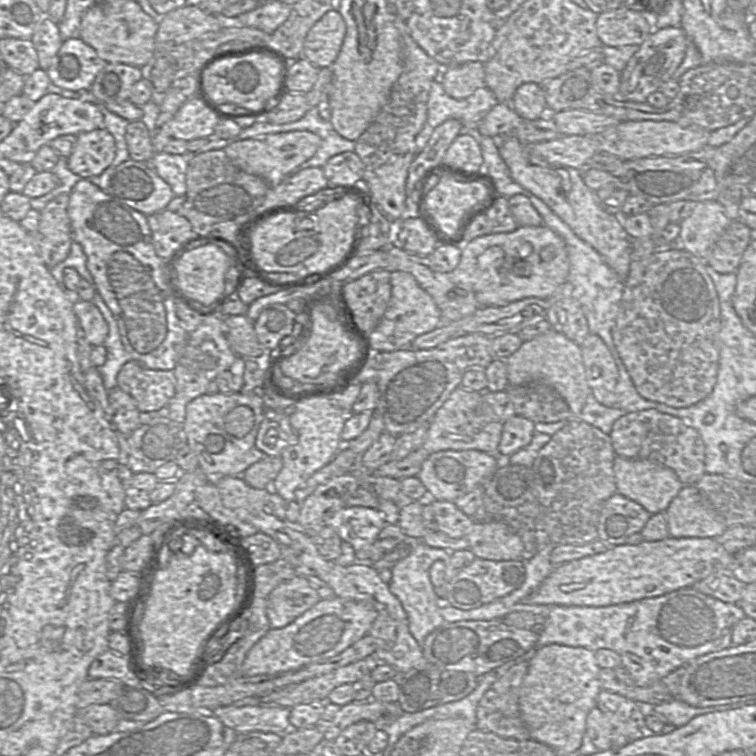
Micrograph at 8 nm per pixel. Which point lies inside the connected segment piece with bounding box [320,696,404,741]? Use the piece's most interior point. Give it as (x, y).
(381, 714)

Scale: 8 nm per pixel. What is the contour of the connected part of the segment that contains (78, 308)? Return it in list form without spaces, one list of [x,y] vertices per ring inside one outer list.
[[[77,300],[73,305],[78,324],[92,346],[103,345],[108,335],[108,324],[92,301]]]

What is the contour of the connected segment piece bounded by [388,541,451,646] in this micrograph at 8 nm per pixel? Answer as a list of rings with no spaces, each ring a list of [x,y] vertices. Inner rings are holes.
[[[413,541],[413,549],[408,556],[399,560],[391,569],[392,578],[388,584],[389,589],[401,602],[408,617],[409,631],[421,646],[427,635],[444,623],[439,612],[441,599],[435,593],[429,570],[437,560],[448,565],[450,556],[451,552],[445,549],[430,547],[422,541]]]

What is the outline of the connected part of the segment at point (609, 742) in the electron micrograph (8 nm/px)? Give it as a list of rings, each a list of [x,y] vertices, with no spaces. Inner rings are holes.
[[[602,689],[595,706],[587,716],[586,734],[600,751],[621,748],[648,735],[645,716],[646,708],[643,705],[617,693]]]

